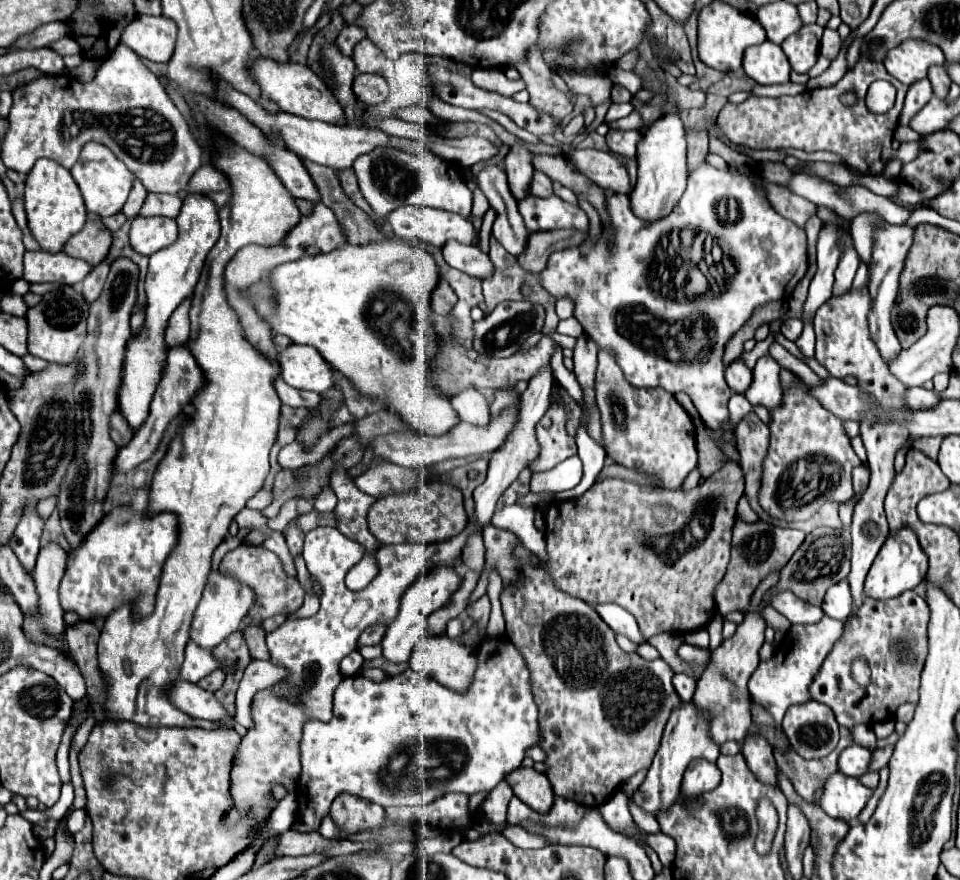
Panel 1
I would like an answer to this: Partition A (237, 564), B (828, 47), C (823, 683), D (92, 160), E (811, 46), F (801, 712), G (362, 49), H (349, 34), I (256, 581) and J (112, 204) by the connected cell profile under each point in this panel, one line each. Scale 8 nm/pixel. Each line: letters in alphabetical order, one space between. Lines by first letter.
A I
B
C
D J
E
F
G
H

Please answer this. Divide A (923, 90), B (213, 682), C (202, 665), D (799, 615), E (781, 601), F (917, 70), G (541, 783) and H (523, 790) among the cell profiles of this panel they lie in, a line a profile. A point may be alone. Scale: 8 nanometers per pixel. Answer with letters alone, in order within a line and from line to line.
A
B
C
D E
F
G H

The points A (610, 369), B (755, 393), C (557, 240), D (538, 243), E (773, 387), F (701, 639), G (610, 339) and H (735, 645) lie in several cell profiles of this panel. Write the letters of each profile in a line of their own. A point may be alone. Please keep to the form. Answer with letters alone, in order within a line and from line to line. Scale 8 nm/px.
A
B E
C D
F
G
H

